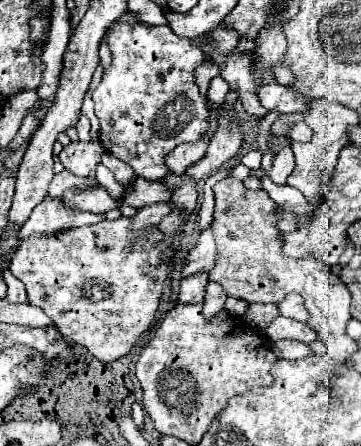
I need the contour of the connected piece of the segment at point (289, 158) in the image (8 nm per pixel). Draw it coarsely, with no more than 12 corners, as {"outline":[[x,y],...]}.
{"outline":[[280,147],[274,167],[251,170],[258,178],[267,175],[276,185],[286,185],[286,177],[294,171],[292,149]]}

